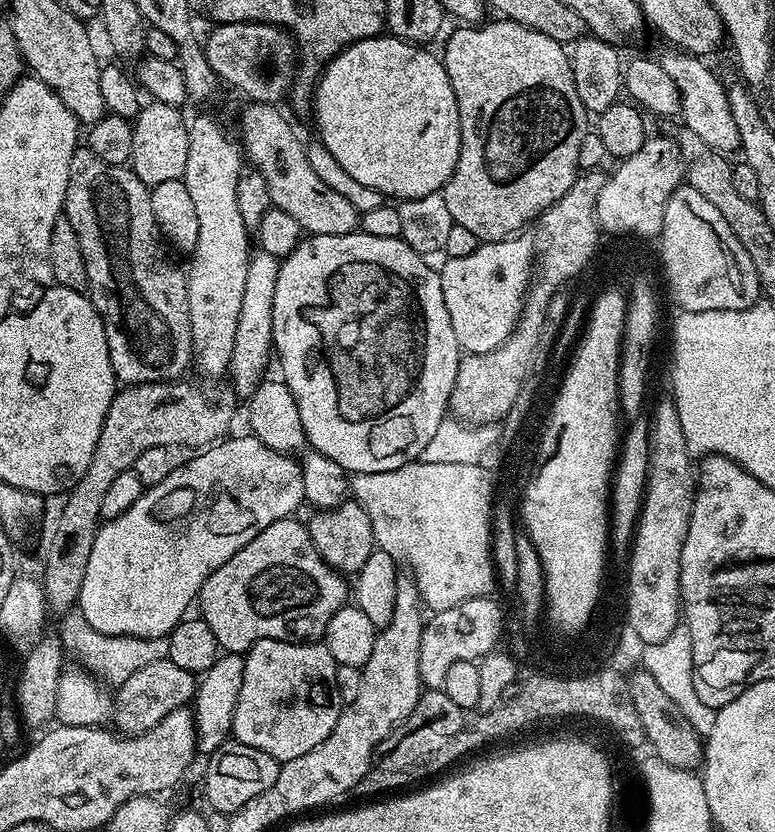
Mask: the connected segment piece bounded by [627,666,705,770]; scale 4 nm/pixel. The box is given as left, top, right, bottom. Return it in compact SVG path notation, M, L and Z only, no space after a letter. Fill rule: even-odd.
M643 666L637 667L637 672L629 675L627 679L630 698L638 712L638 719L645 728L645 738L650 748L653 748L651 751L654 756L670 766L689 770L699 769L704 758L705 741L690 726L682 710L678 710L678 706L674 706L674 702L670 702L670 698L662 694L658 682L654 682L652 675Z

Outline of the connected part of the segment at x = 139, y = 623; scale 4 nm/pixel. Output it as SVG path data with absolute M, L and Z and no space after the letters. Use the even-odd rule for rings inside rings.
M251 434L234 436L203 449L185 464L177 463L170 478L158 482L158 486L145 488L126 514L104 520L97 528L78 601L79 615L94 630L107 636L137 636L143 640L167 637L172 627L185 619L184 611L191 604L193 607L206 578L222 562L230 562L266 526L275 520L289 519L295 513L292 511L305 503L300 466L291 455L270 450L270 446Z

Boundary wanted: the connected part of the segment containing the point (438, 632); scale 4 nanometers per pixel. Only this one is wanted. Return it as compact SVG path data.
M479 596L441 612L432 612L427 617L422 630L422 642L418 646L418 674L425 689L443 689L446 670L450 670L454 662L479 661L499 645L496 643L505 631L506 612L494 601L495 599Z

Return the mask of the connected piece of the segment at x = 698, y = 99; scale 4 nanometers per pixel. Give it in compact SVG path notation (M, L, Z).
M671 50L665 56L659 57L662 70L674 78L674 86L680 91L679 119L683 127L689 128L706 146L721 154L736 152L740 146L738 138L738 126L734 124L734 114L730 114L730 102L725 81L720 81L710 69L704 65L705 61L691 52L683 50Z

